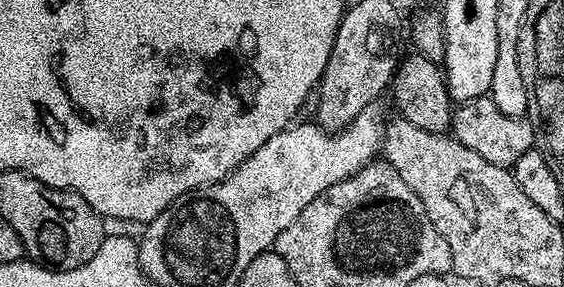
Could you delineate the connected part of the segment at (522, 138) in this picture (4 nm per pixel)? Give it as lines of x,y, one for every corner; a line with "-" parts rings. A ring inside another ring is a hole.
489,94
457,104
450,117
450,131
460,145
472,149
472,153
480,153
484,161
492,161
492,165
507,169
512,169
516,161
520,161
520,157
524,157
524,153
535,146
534,130
529,118
508,117
508,113
501,112

